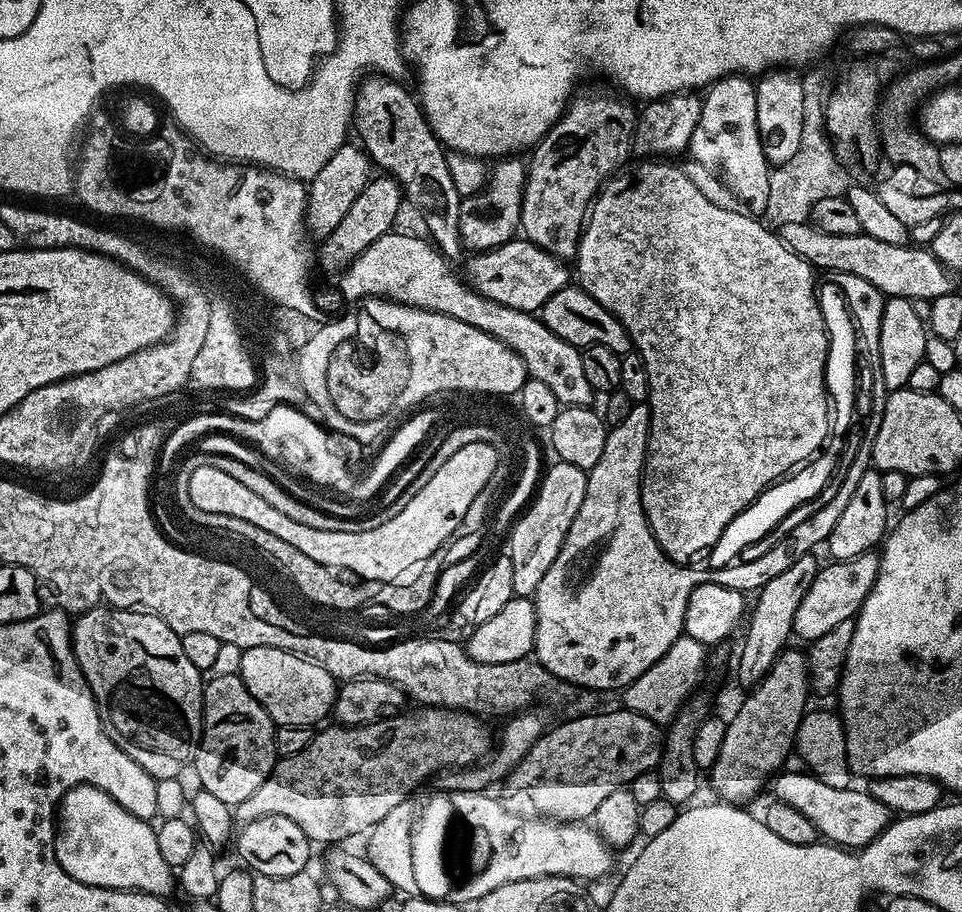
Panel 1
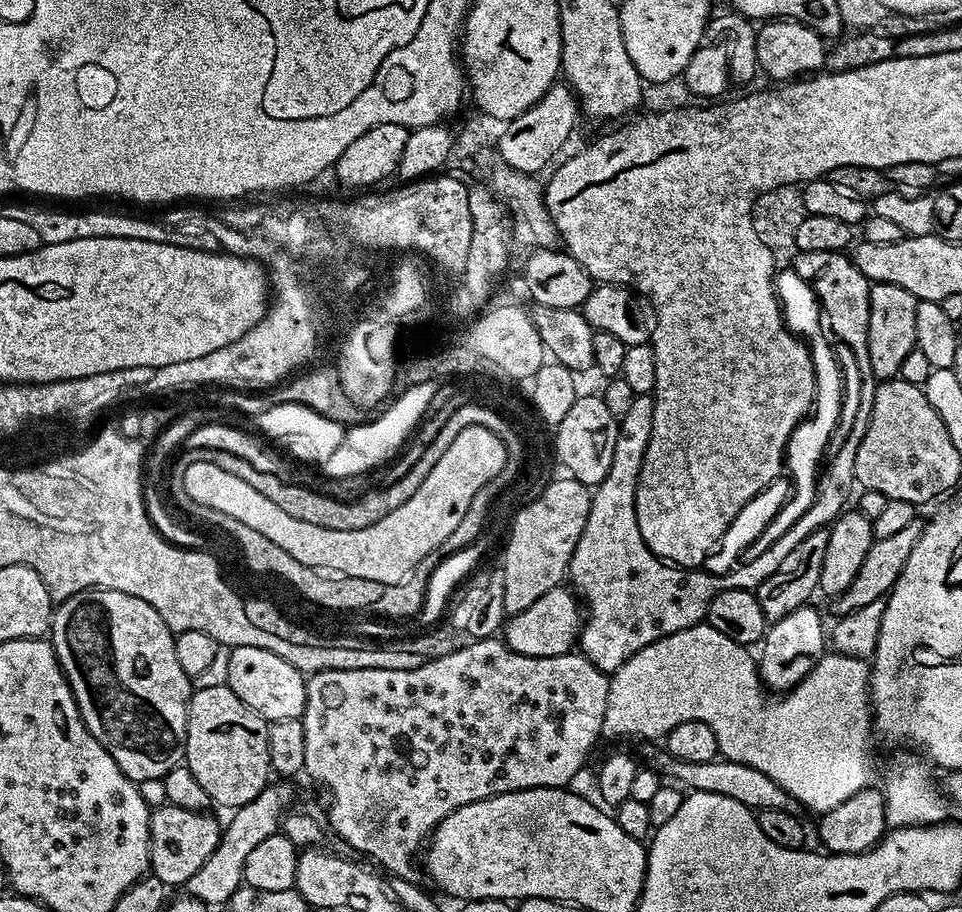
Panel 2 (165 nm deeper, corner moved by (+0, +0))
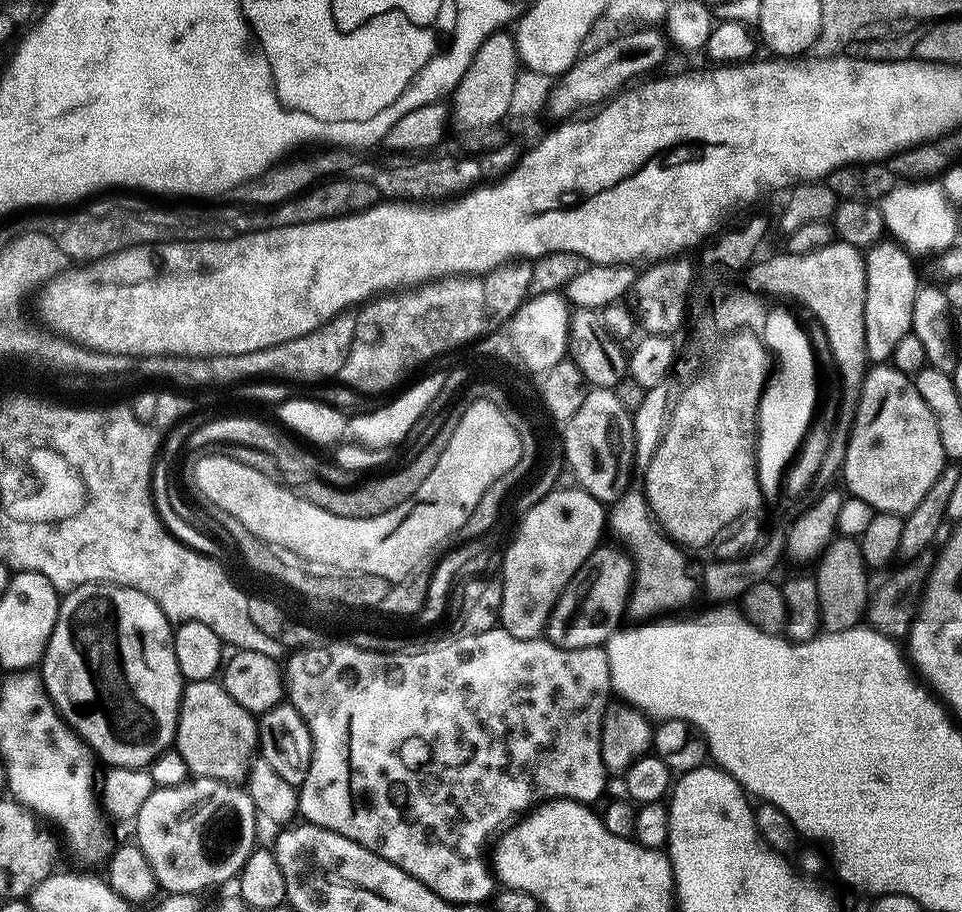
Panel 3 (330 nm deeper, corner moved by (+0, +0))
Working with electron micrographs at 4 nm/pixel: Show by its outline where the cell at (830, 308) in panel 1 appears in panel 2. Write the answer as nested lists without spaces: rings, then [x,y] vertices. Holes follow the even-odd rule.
[[[792,266],[781,267],[776,273],[775,282],[776,296],[780,300],[780,306],[790,331],[805,341],[808,349],[812,351],[812,361],[816,371],[816,398],[810,415],[794,429],[788,439],[786,475],[792,481],[792,495],[784,503],[782,510],[778,510],[778,514],[770,518],[770,526],[766,526],[766,530],[762,530],[758,539],[749,546],[747,550],[749,557],[762,554],[766,546],[774,546],[774,542],[778,542],[778,538],[782,538],[782,534],[786,534],[786,530],[790,530],[790,526],[794,526],[794,522],[798,522],[798,518],[802,518],[802,514],[810,510],[822,475],[822,461],[829,451],[828,443],[832,440],[832,431],[835,430],[836,423],[840,420],[840,407],[844,404],[844,376],[840,373],[840,364],[836,361],[831,346],[828,345],[829,337],[822,323],[820,301],[817,300],[814,290],[806,281],[798,278],[795,267]],[[824,332],[826,337],[824,337]],[[824,451],[826,451],[825,456]],[[820,459],[822,459],[821,464]],[[800,460],[808,460],[808,465],[804,468],[804,480],[800,477]]]

